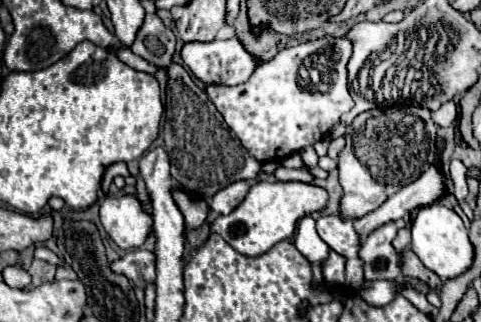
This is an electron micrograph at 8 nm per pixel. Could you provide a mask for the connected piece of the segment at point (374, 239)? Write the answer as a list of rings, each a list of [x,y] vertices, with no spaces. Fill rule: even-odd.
[[[393,221],[387,225],[381,225],[381,229],[375,229],[361,245],[361,261],[363,261],[363,277],[365,281],[373,279],[397,279],[399,269],[399,257],[393,249],[393,237],[403,227],[403,221]]]

